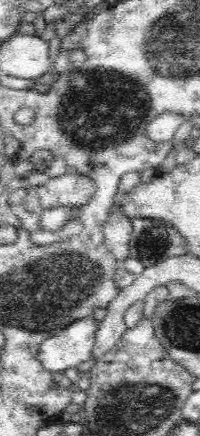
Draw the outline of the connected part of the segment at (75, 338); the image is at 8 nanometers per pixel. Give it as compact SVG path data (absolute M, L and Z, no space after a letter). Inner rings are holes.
M87 316L54 332L40 343L37 352L40 364L48 372L59 375L90 360L98 327L98 321L93 316Z

